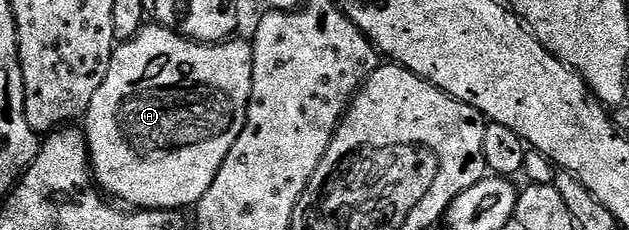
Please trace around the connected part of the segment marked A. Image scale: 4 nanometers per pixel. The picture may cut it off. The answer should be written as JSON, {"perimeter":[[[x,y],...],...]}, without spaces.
{"perimeter":[[[149,24],[139,31],[136,38],[129,42],[122,42],[114,49],[111,64],[107,68],[107,76],[99,92],[95,92],[95,100],[91,100],[89,111],[85,113],[83,119],[83,133],[85,143],[89,145],[89,164],[94,183],[110,199],[139,210],[180,211],[185,208],[181,206],[196,207],[197,201],[207,192],[207,188],[211,188],[223,160],[227,160],[227,152],[231,152],[235,140],[239,140],[239,132],[243,132],[243,124],[247,120],[247,108],[251,100],[251,80],[253,79],[253,48],[248,41],[237,41],[226,40],[216,44],[190,42],[189,39],[176,34],[175,31],[166,30],[164,26]]]}

